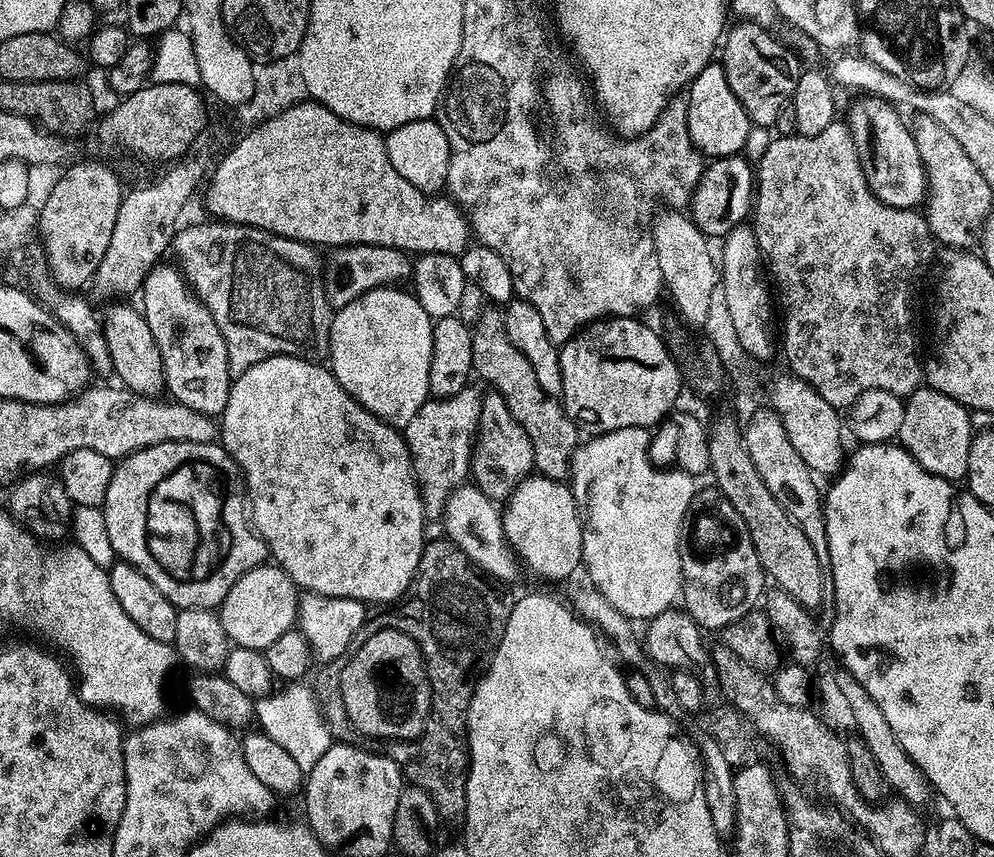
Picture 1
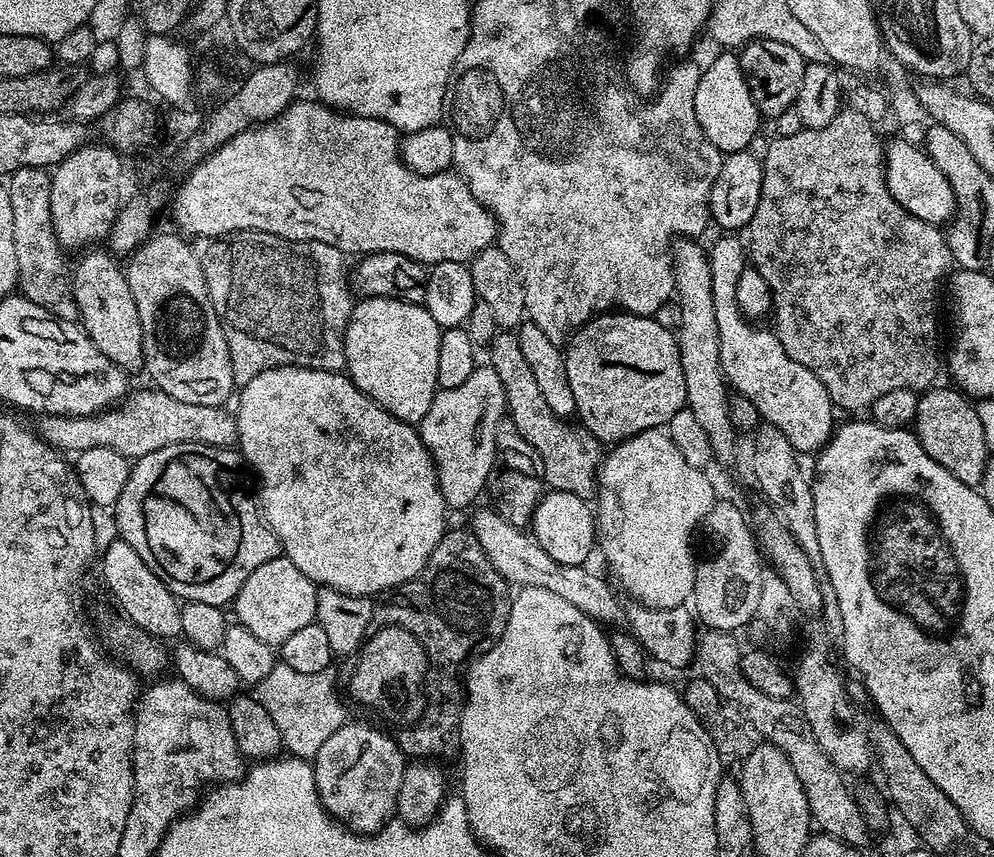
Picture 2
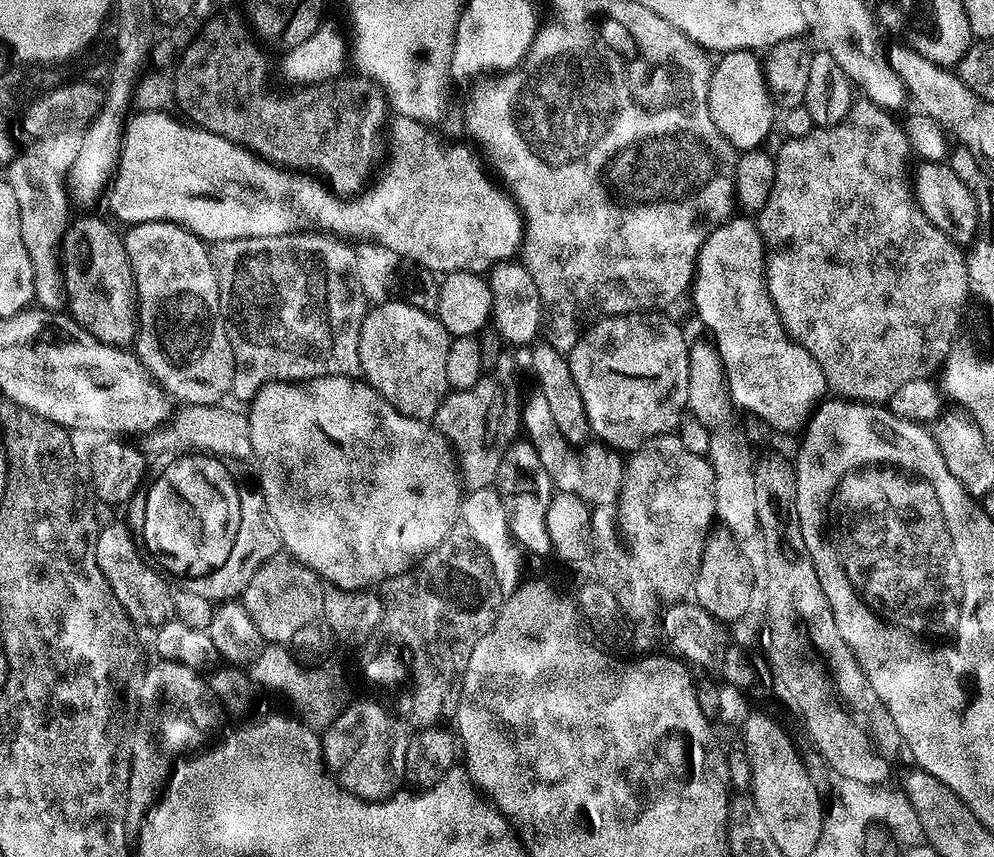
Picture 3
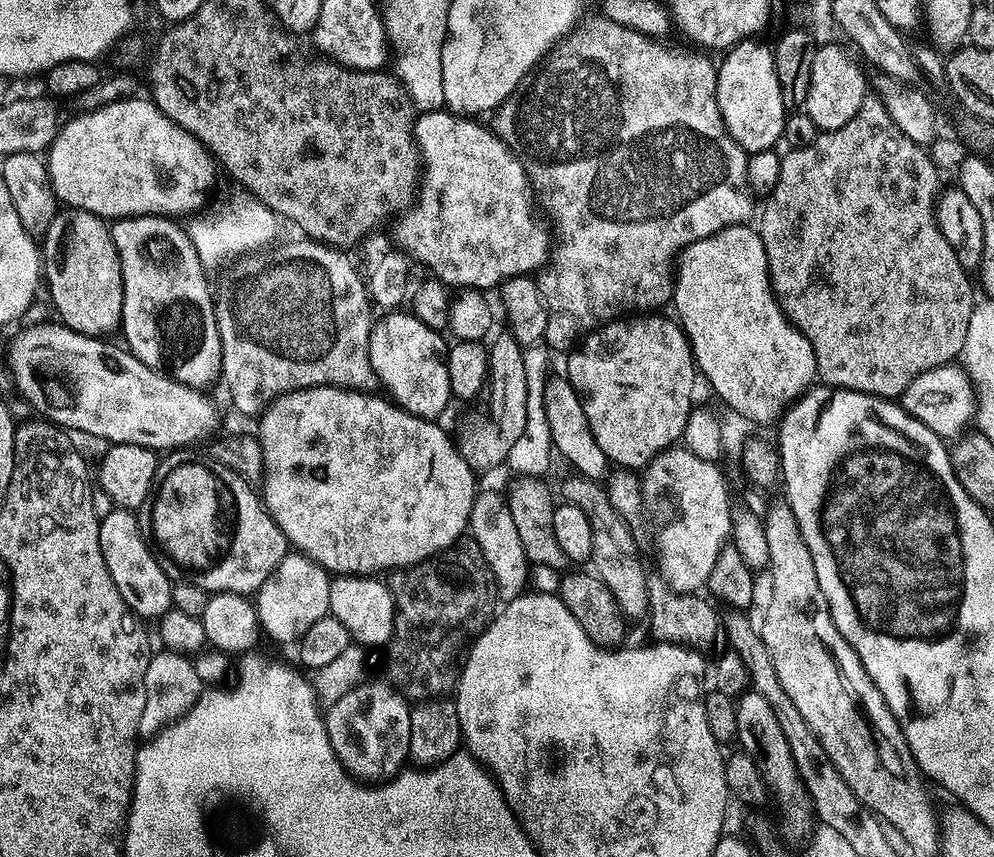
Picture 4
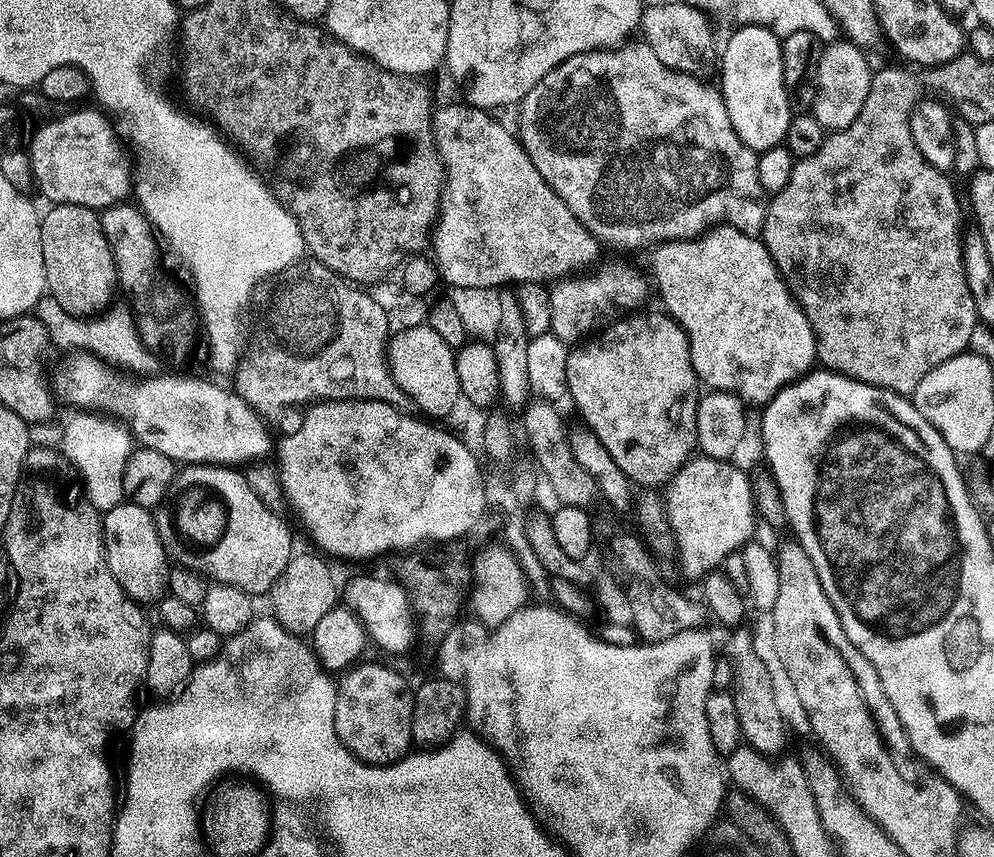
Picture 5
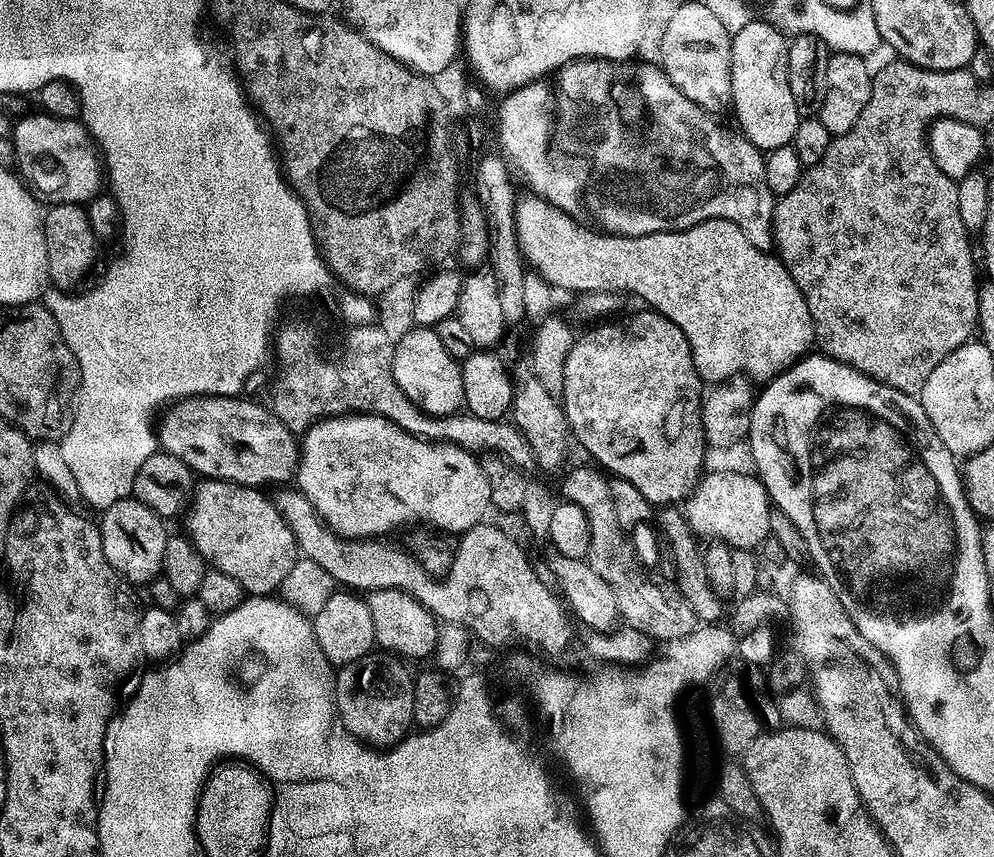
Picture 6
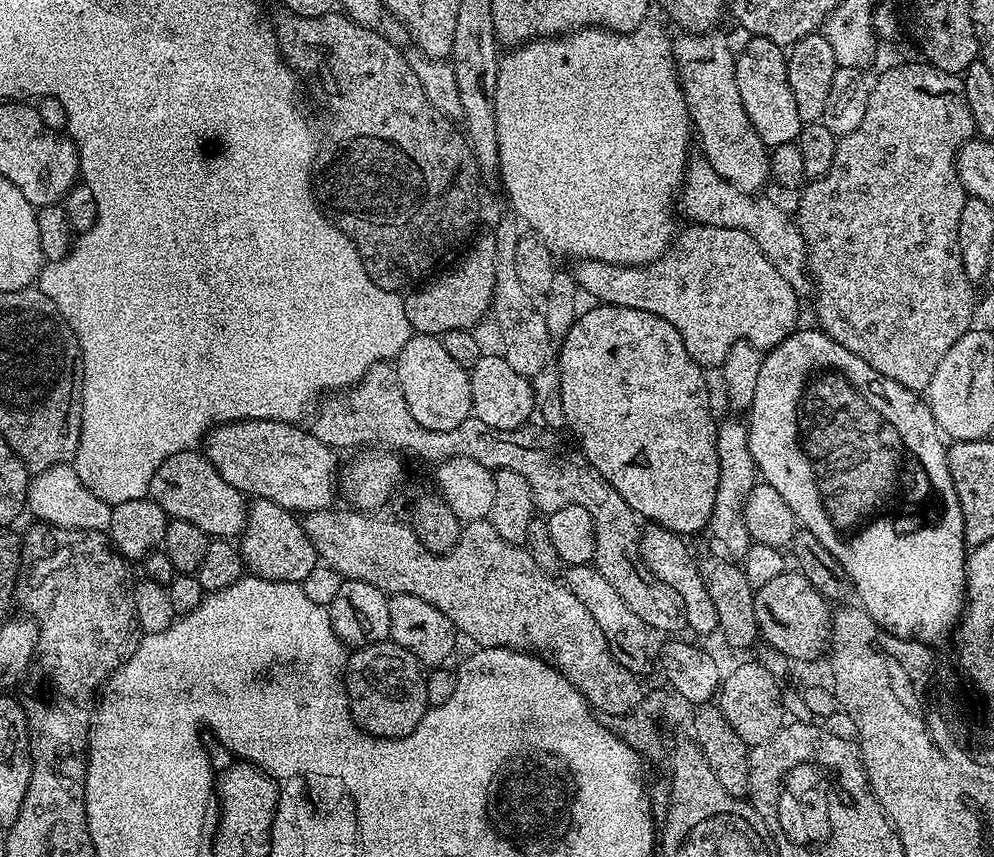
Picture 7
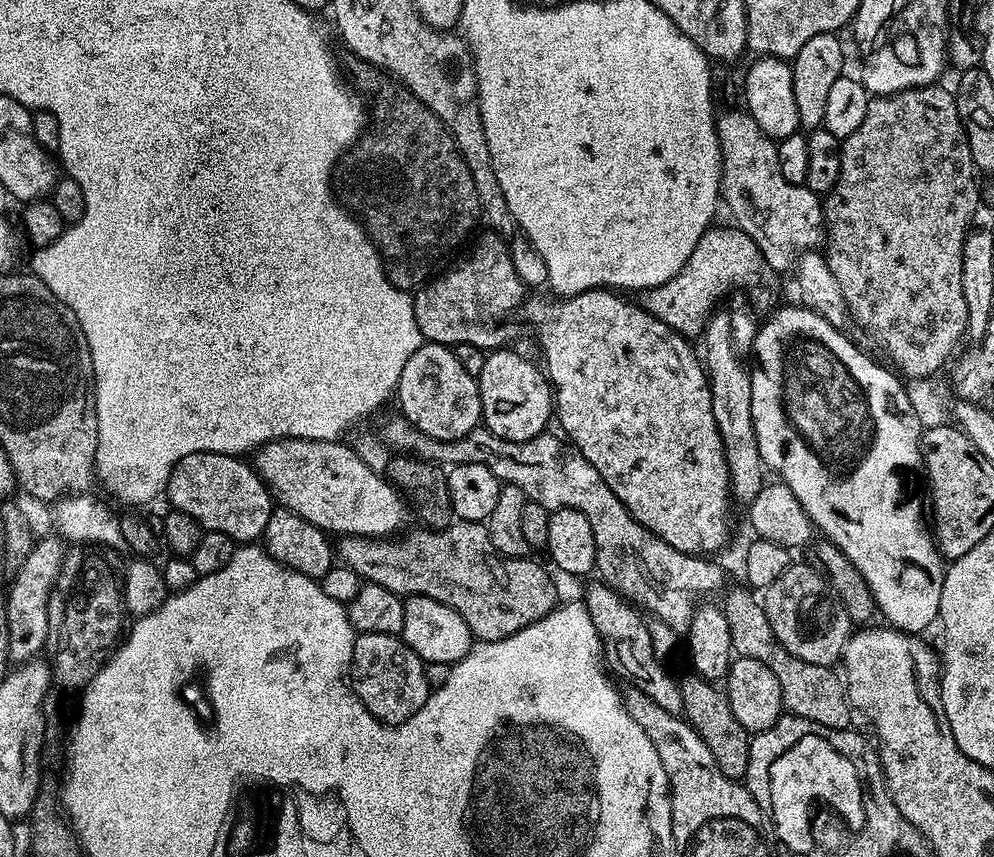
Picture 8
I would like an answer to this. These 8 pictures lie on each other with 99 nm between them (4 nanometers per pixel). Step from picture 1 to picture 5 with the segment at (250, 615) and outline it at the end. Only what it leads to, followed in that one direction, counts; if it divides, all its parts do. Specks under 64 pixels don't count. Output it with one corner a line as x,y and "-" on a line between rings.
304,552
301,556
300,553
293,555
286,570
282,570
282,574
276,580
270,593
271,615
288,632
301,638
315,632
322,622
322,618
326,618
326,614
330,614
330,610
337,607
338,604
338,584
336,588
336,580
332,577
332,568
327,564
329,561
323,555
312,552

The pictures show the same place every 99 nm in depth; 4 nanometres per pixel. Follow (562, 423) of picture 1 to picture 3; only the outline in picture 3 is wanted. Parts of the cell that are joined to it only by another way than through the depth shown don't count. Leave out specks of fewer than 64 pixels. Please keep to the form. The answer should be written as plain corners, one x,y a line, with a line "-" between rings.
532,390
532,393
527,393
526,399
523,401
522,404
522,430
526,436
527,441
532,445
532,448
535,449
536,453
538,454
538,462
541,466
546,470
546,474
550,474
550,478
552,479
552,487
555,489
556,492
565,492
566,494
574,494
578,498
582,498
589,506
597,506
596,504
612,504
615,505
620,498
620,491
622,490
622,486
624,485
624,469
626,467
626,460
621,453
599,443
599,442
590,442
583,447
583,450
575,450
573,445
570,445
566,442
564,438
560,434
558,434
558,428
554,426
554,418
550,415
550,406
546,402
545,396
541,394
538,390

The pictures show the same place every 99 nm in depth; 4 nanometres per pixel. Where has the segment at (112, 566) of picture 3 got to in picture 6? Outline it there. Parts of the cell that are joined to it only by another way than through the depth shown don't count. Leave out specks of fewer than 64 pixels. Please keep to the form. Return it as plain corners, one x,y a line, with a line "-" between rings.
135,498
116,500
114,506
103,509
98,523
102,534
102,550
106,550
106,562
114,566
129,585
141,586
157,579
162,572
162,554
166,554
166,542
170,535
164,529
165,521
154,510

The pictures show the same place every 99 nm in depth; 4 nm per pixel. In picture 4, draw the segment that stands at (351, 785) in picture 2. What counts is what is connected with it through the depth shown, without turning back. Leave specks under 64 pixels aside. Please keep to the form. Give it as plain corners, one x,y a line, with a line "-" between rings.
383,679
370,680
360,683
348,694
343,694
338,702
327,705
324,725
326,734
330,738
330,746
334,746
334,754
350,775
361,782
383,782
398,775
409,763
412,709
403,691
397,691
392,684

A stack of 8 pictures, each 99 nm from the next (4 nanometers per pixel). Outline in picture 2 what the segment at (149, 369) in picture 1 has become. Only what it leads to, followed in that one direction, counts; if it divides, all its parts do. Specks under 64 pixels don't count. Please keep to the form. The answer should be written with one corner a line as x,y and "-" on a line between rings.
88,250
83,253
84,256
71,269
72,277
72,293
76,299
76,310
78,313
79,323
82,325
84,333
94,342
94,346
98,346
98,350
102,350
102,354
106,354
106,358
110,358
110,362
114,362
125,373
132,374
135,368
140,368
146,364
146,352
144,356
144,323
145,321
138,314
138,306
134,302
134,294
130,294
130,286
128,285
128,277
125,269
116,265
117,257
111,251
96,252
100,250

